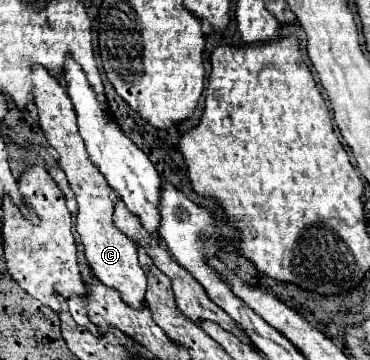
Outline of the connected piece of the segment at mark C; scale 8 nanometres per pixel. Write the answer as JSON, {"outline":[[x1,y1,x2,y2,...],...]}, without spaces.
{"outline":[[32,65,32,83,34,83,34,105,36,105,36,111,40,117,40,127,46,135,50,147,56,149,58,163,64,169,70,189,78,201,76,229,78,229,82,245,84,245,86,261,88,261,92,273,104,285,118,289,122,299,128,305,138,307,146,293,146,275,138,263,136,247,132,245,132,241,128,241,128,237,124,237,124,233,120,233,120,229,116,229,116,225,112,221,114,195,112,195,108,183,104,181,104,177,100,175,100,171,96,171,96,165,92,165,88,151,84,149,84,139,78,133,76,113,70,103,70,97,62,89,58,79,54,75,50,75,48,69,44,69,44,65]]}

